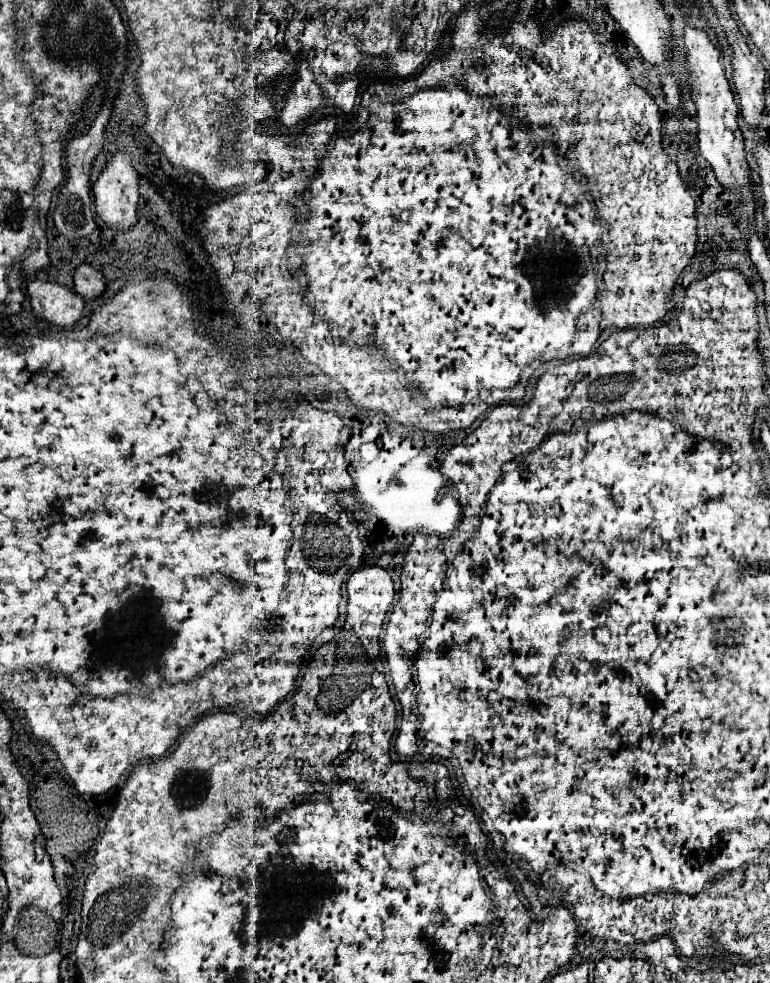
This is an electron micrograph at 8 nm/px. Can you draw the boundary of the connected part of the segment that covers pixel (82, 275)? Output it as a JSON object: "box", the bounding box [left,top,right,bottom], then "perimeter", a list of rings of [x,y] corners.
{"box":[74,263,106,299],"perimeter":[[[82,263],[74,269],[74,291],[84,299],[96,299],[106,289],[102,281],[102,273],[92,265]]]}

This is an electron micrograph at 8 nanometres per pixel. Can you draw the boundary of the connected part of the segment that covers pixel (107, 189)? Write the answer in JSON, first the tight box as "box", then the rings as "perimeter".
{"box":[94,151,138,229],"perimeter":[[[128,151],[112,153],[104,169],[100,171],[94,183],[94,203],[100,219],[114,229],[130,229],[136,223],[136,205],[138,205],[138,173],[132,163],[132,155]]]}

